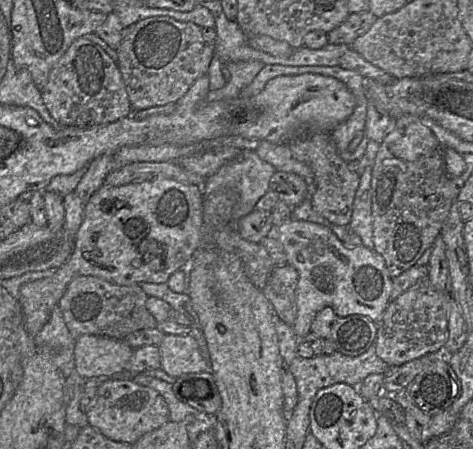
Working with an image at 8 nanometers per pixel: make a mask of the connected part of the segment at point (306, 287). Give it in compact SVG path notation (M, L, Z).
M290 218L274 228L274 236L280 241L287 257L287 264L298 273L296 288L297 315L292 328L299 338L308 335L316 314L324 307L330 307L341 317L352 314L367 316L379 321L390 301L393 279L390 277L384 258L363 245L347 247L334 234L330 227L305 220Z

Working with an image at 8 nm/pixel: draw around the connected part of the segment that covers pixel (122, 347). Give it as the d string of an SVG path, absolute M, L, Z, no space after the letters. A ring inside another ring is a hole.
M83 335L75 341L74 369L85 379L123 376L133 351L124 339Z

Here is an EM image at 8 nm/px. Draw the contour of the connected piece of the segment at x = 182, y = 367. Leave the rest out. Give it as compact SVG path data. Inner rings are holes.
M167 334L158 347L161 369L172 377L210 370L209 360L203 358L197 341L190 335Z

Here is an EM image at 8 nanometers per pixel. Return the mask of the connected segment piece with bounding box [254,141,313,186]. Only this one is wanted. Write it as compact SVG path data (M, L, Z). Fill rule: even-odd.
M260 141L254 152L261 160L273 165L277 171L297 174L305 179L308 186L313 183L312 170L292 156L287 144Z

